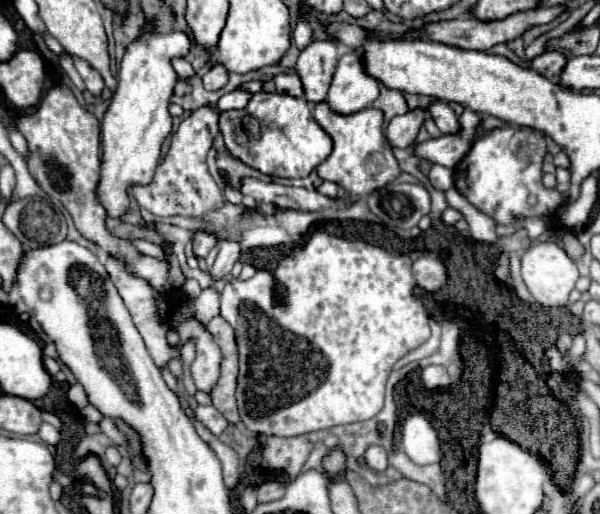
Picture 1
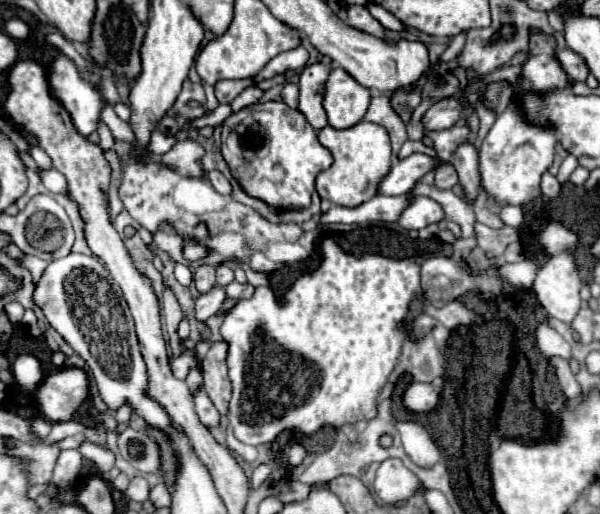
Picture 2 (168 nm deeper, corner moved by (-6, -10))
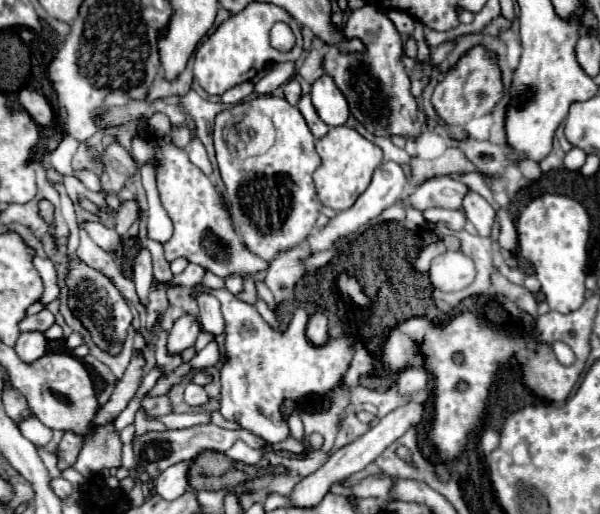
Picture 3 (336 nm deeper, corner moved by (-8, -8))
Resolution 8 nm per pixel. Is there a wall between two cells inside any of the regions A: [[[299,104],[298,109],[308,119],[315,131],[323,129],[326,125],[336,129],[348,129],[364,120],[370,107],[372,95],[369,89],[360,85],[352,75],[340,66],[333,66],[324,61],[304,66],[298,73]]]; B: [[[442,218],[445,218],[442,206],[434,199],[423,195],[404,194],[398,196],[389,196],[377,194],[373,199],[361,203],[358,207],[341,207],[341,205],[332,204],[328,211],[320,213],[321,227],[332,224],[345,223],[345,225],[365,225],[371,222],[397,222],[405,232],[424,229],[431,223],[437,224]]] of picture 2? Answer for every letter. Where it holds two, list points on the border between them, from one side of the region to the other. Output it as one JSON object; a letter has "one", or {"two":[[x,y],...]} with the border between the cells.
{"A":{"two":[[334,67],[325,81],[322,101],[329,123]]},"B":{"two":[[412,195],[398,213],[397,221]]}}

